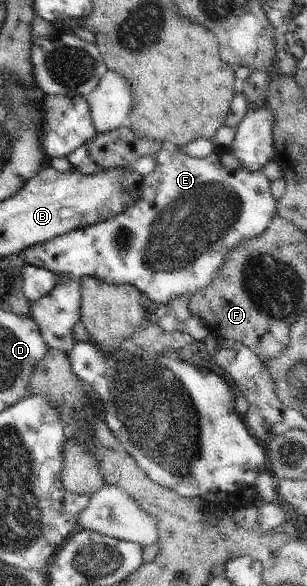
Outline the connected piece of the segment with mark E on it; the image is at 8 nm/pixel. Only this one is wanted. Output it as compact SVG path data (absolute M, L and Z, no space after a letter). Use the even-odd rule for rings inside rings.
M161 148L153 157L156 161L155 169L143 178L140 196L133 207L130 207L127 211L124 211L113 219L71 231L71 233L66 233L57 238L50 239L49 242L30 247L23 252L25 261L58 275L58 282L47 295L37 301L28 302L28 315L33 318L33 321L37 322L37 325L40 327L43 341L47 344L48 348L61 350L67 354L76 344L72 336L72 329L79 320L79 291L80 281L83 276L95 276L111 285L129 284L135 286L141 293L147 295L153 303L167 304L168 301L174 297L191 297L196 291L205 287L213 279L215 270L221 267L227 254L234 247L237 247L240 243L246 242L248 239L259 237L259 235L269 227L272 219L277 215L278 203L271 193L270 181L263 175L262 170L249 171L246 167L243 167L243 164L235 164L233 153L230 149L216 148L213 150L213 153L210 153L207 157L196 158L183 153L183 150L180 150L180 148L176 148L174 151Z

